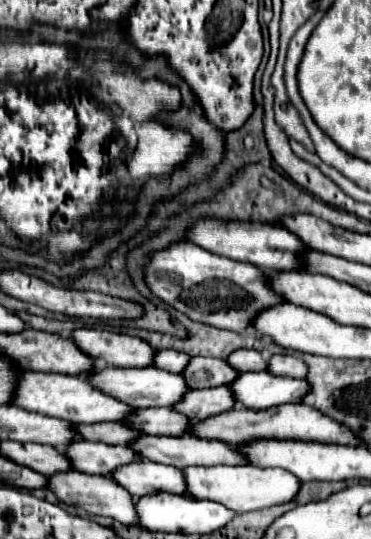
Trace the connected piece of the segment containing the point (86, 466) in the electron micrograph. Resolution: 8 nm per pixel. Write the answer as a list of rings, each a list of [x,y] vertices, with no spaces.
[[[78,441],[72,443],[66,455],[72,461],[72,469],[88,473],[88,475],[112,475],[118,467],[138,461],[138,455],[122,445],[106,445],[106,443],[90,443]]]

